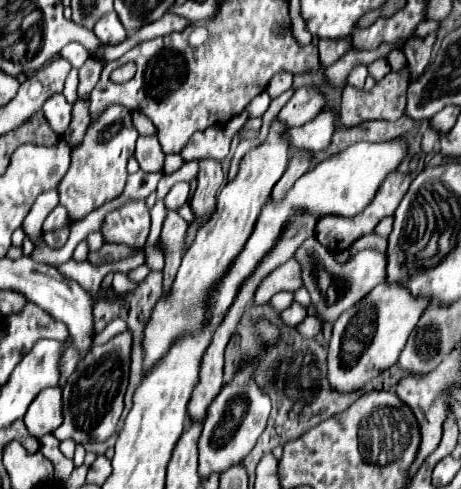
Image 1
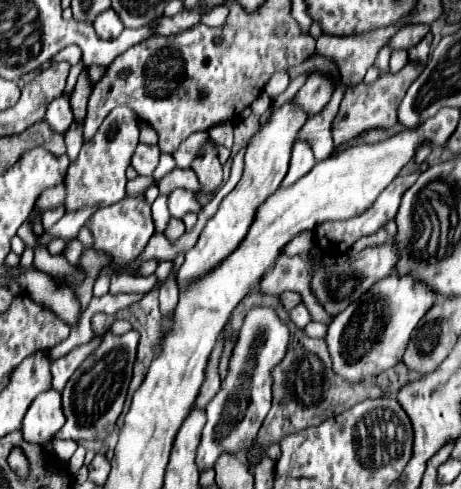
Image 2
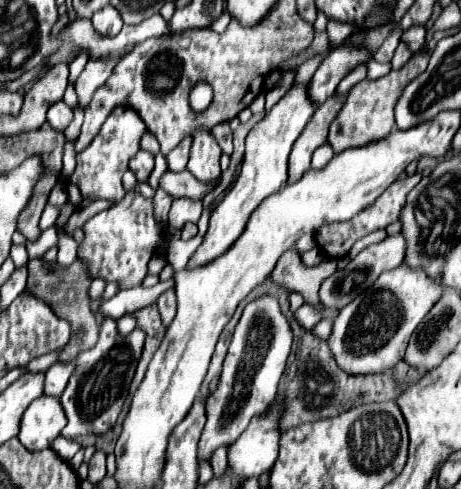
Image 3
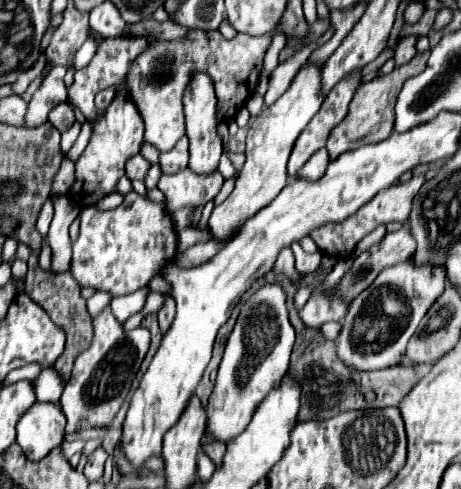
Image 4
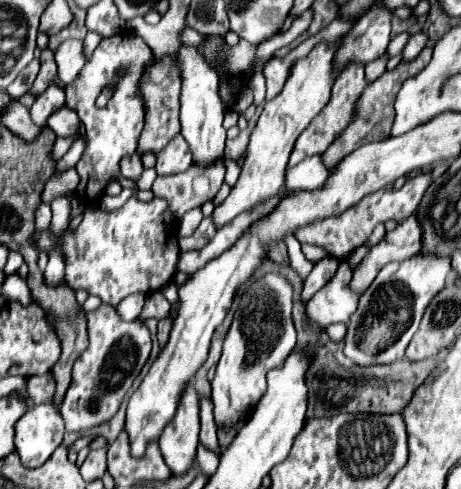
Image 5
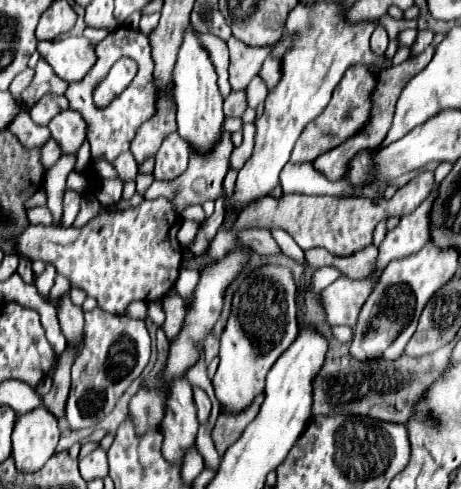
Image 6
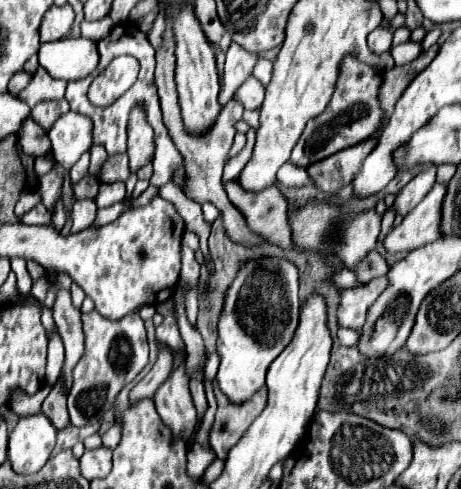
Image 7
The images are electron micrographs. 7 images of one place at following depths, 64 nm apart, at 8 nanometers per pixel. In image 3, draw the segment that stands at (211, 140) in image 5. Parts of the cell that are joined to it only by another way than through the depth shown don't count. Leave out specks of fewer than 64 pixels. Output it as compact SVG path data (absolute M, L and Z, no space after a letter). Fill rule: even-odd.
M200 82L200 84L196 84L192 88L192 92L190 92L190 104L192 104L194 112L200 112L200 110L208 108L210 100L212 100L212 88L206 82ZM198 130L194 134L194 144L192 144L192 152L190 152L188 170L204 184L216 182L222 174L220 154L222 154L222 150L216 144L216 140L212 138L212 134L208 130Z

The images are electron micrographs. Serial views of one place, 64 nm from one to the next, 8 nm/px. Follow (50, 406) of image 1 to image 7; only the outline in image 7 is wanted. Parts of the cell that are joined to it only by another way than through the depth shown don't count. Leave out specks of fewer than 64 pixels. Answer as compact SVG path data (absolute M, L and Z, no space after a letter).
M42 412L20 418L8 440L8 460L14 472L38 472L56 446L56 432L54 424Z

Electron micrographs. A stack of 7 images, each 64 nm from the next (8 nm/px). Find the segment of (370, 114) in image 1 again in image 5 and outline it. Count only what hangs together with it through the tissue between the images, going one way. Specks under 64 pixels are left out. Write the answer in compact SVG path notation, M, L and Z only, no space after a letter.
M424 48L418 58L414 58L412 62L400 62L394 70L390 72L384 72L378 80L374 80L372 84L366 86L366 90L362 92L362 96L358 98L356 102L356 112L354 112L354 118L350 120L348 128L332 142L332 146L328 148L328 152L324 152L324 164L328 170L332 170L338 160L342 156L346 156L350 150L356 150L356 146L362 146L366 142L376 142L376 140L384 140L390 136L390 130L392 130L392 122L394 122L394 98L402 86L402 82L408 78L408 76L416 76L418 72L422 72L428 64L432 56L432 48Z

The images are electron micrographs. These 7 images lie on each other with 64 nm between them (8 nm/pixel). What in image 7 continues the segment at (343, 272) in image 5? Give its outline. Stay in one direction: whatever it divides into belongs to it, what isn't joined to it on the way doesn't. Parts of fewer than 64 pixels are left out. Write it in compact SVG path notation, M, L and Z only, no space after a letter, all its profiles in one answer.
M380 276L356 288L340 288L340 304L336 312L338 324L360 330L364 326L364 312L368 310L368 304L376 300L376 296L384 290L386 282L388 278Z

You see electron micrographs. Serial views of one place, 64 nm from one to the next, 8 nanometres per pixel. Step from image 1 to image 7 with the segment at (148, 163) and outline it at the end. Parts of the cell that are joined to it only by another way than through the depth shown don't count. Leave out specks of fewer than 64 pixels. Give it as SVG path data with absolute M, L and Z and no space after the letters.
M116 154L112 158L106 160L104 168L102 168L102 174L100 174L100 180L128 180L130 178L130 166L128 166L128 154Z

